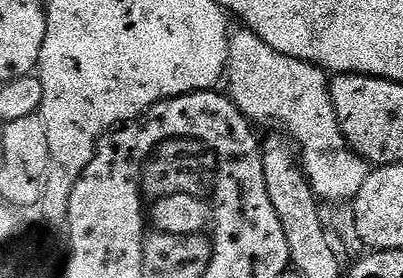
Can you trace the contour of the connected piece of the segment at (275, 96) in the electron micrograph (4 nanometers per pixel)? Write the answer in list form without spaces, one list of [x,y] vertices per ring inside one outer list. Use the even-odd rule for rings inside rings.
[[[246,27],[237,29],[228,37],[228,99],[253,125],[268,124],[273,120],[285,128],[283,131],[298,149],[300,167],[317,200],[351,201],[362,182],[366,182],[370,165],[349,148],[338,126],[329,73],[310,62],[278,54],[278,50],[266,46],[258,34]]]

